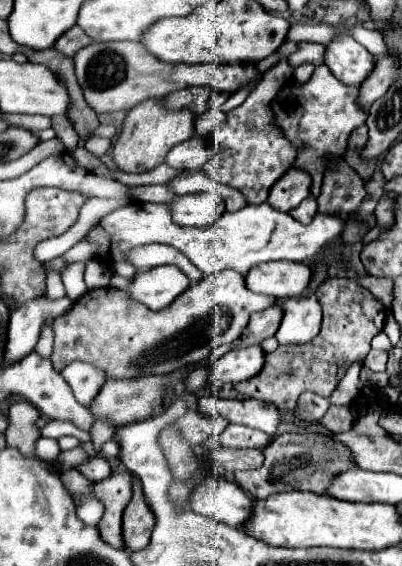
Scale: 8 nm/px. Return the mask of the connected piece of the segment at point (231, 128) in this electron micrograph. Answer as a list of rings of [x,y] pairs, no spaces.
[[[281,59],[275,67],[271,67],[243,105],[227,113],[227,123],[213,137],[213,145],[217,145],[217,157],[213,157],[213,161],[209,161],[209,167],[205,167],[207,175],[213,181],[239,187],[241,193],[251,203],[265,201],[271,185],[295,161],[295,153],[297,153],[295,147],[291,145],[291,141],[287,141],[285,133],[269,118],[273,116],[269,105],[277,97],[277,91],[287,83],[291,73],[293,69],[289,69],[287,59]]]

